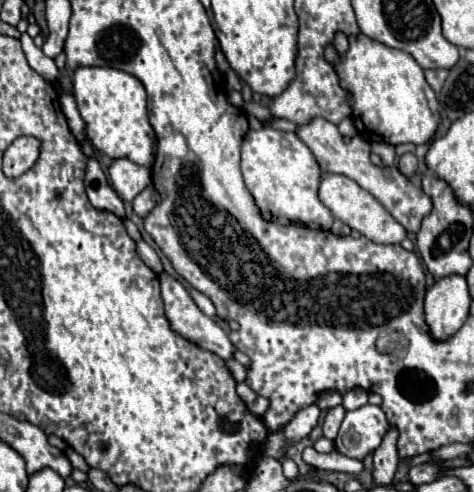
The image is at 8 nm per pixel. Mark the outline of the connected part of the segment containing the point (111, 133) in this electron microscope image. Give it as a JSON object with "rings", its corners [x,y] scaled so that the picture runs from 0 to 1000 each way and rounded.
{"rings":[[[167,136],[154,152],[154,181],[167,230],[179,246],[188,287],[234,323],[268,319],[289,335],[323,335],[323,258],[314,250],[310,189],[302,169],[234,136]]]}

